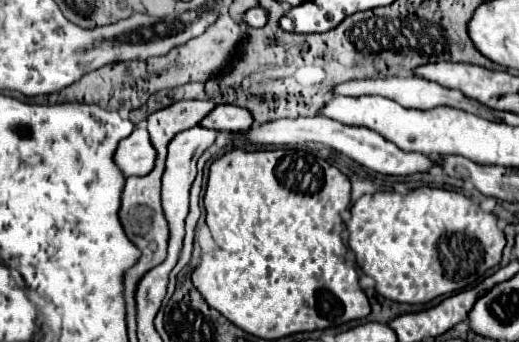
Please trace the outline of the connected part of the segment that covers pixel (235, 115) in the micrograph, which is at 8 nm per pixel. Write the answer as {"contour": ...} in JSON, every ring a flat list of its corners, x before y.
{"contour":[[217,105,211,115,203,119,203,127,219,127,221,131,247,131,251,123,251,113,237,105]]}

